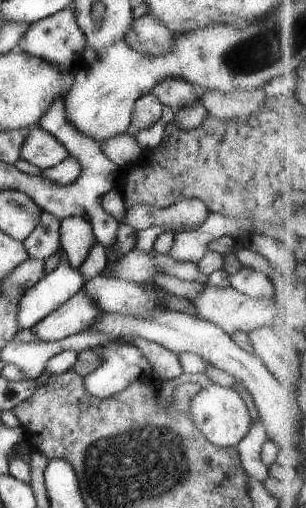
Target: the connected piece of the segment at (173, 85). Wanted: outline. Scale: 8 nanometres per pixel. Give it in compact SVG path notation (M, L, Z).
M178 77L158 81L158 85L154 85L150 94L155 95L164 106L172 107L175 111L184 105L192 105L201 96L197 86Z

